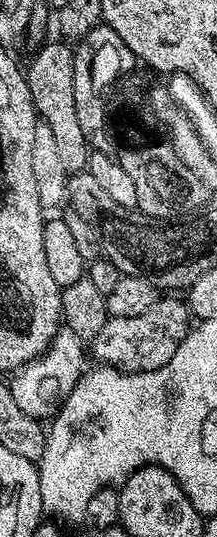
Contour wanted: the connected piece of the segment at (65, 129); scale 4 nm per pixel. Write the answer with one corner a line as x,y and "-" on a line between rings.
43,43
25,69
28,90
32,94
34,109
38,111
38,119
52,130
59,147
60,162
67,174
83,171
87,167
92,151
86,143
84,130
80,130
80,118
76,118
76,82
74,81
75,49
69,43

